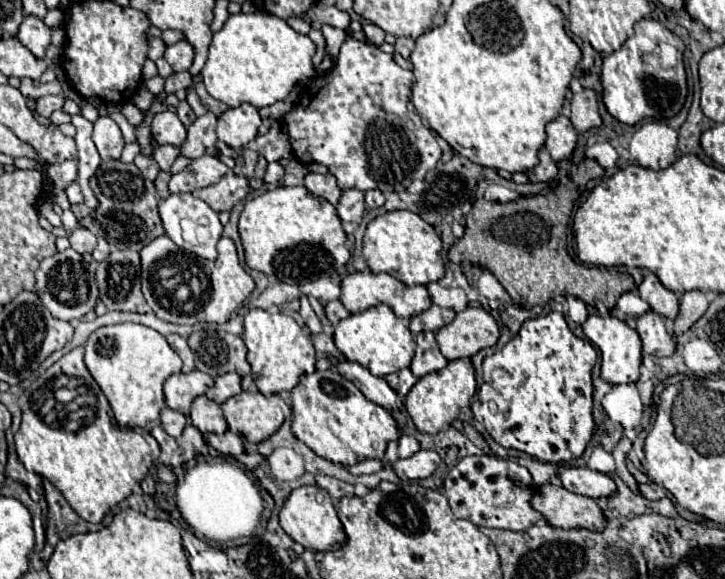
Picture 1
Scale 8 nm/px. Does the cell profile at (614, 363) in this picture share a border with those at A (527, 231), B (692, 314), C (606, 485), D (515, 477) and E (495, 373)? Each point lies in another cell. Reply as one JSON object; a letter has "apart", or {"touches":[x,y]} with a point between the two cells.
{"A":{"touches":[604,316]},"B":"apart","C":"apart","D":"apart","E":{"touches":[592,344]}}

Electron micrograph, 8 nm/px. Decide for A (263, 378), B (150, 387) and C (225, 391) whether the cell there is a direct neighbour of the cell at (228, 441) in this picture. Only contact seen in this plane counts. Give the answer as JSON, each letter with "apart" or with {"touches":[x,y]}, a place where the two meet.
{"A":"apart","B":"apart","C":"apart"}

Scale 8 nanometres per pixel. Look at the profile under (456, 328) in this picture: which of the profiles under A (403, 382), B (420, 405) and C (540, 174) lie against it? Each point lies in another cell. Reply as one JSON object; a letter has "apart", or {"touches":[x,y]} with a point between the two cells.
{"A":"apart","B":{"touches":[459,358]},"C":"apart"}

